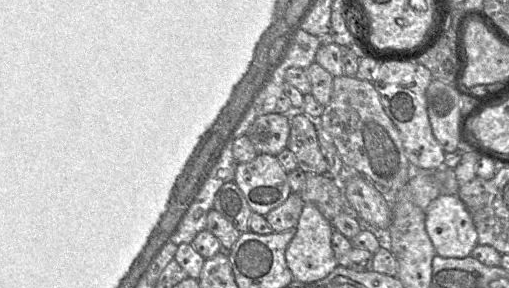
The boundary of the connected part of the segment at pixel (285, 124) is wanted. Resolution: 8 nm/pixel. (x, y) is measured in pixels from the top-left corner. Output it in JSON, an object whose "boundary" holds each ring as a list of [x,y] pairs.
{"boundary":[[[285,114],[258,117],[245,134],[258,154],[277,156],[288,145],[290,119]]]}

